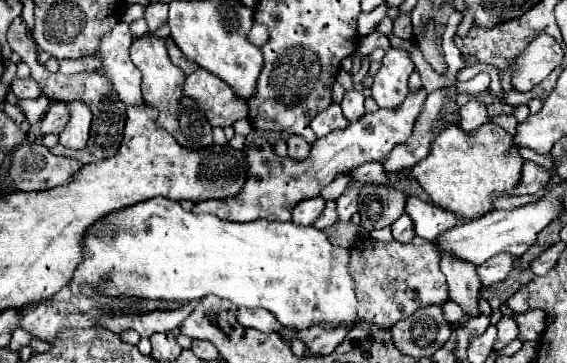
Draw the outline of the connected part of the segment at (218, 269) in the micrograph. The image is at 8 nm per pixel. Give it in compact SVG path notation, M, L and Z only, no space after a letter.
M156 197L156 199L148 199L142 203L136 203L132 207L124 207L122 211L112 211L108 215L104 215L102 219L98 219L92 227L88 227L88 231L84 233L84 257L82 263L76 267L74 271L74 279L72 279L72 293L74 295L106 295L106 297L138 297L138 299L166 299L166 301L192 301L192 299L202 299L204 295L212 293L220 299L228 299L232 301L236 307L262 307L268 309L270 313L276 315L276 319L284 325L284 327L294 327L294 329L308 329L312 325L340 325L340 323L350 323L356 321L356 295L354 295L354 283L348 275L348 259L350 259L350 249L342 249L342 247L334 247L328 237L312 227L300 227L290 223L280 223L280 221L252 221L252 223L232 223L232 221L224 221L218 219L216 215L210 213L192 213L192 211L184 211L180 207L180 203L170 201L166 197Z

